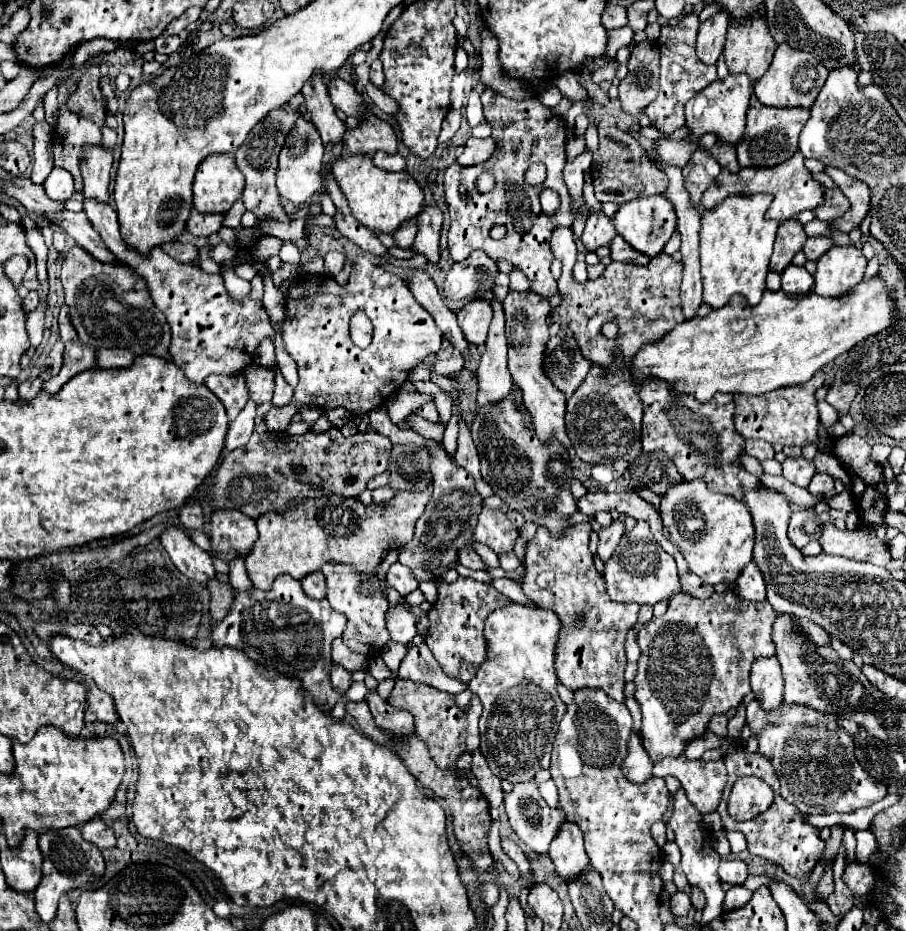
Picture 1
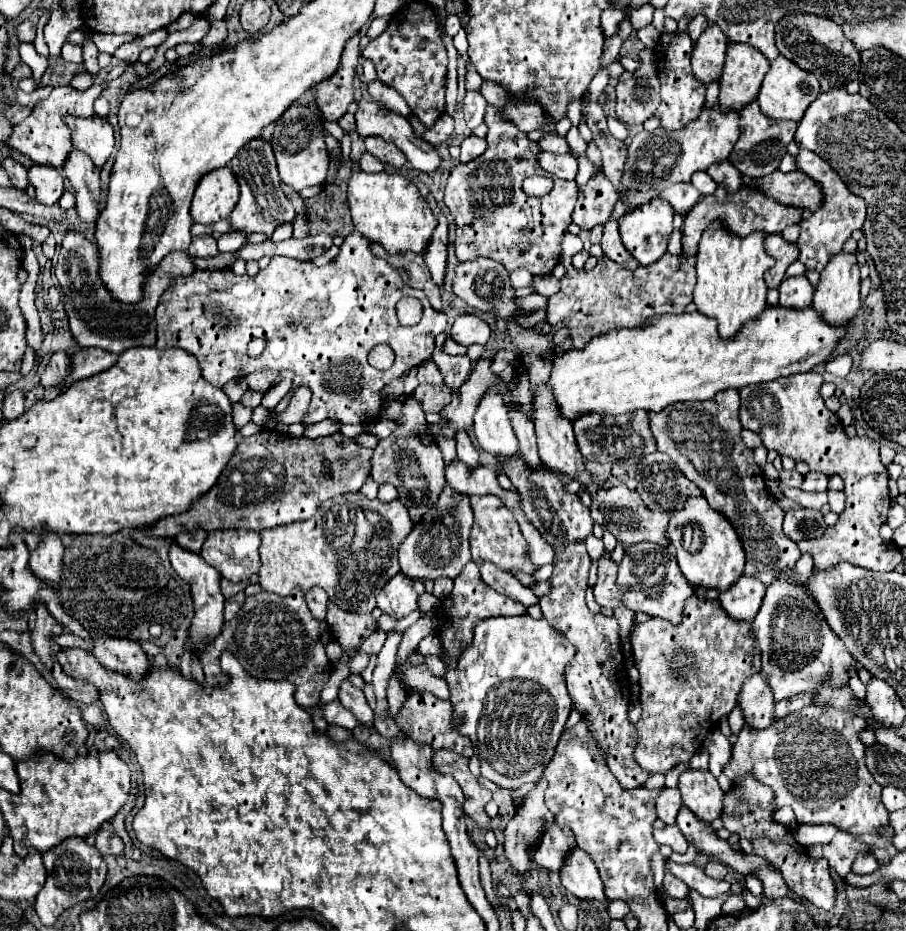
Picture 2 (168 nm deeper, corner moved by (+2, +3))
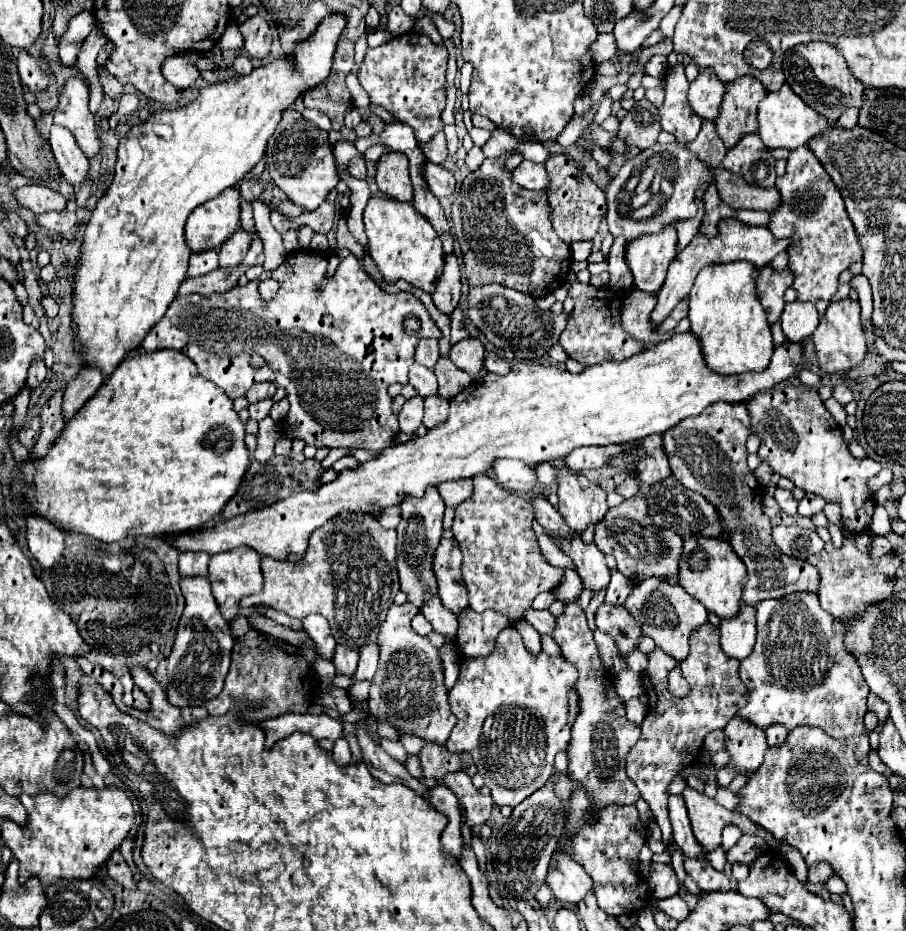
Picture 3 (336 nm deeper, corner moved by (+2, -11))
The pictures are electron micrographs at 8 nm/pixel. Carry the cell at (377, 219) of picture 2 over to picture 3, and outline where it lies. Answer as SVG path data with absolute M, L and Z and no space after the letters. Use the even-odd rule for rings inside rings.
M372 196L364 210L364 226L368 238L368 254L386 282L396 282L402 278L408 284L422 288L424 292L434 290L436 280L442 274L444 250L436 230L420 212L416 212L406 202L390 200L388 196Z

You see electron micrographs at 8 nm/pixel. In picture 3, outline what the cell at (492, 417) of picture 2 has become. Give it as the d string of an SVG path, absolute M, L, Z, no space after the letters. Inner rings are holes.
M510 458L494 460L492 472L498 484L516 492L530 492L538 482L536 472L530 470L528 464L522 464L522 460L510 460Z

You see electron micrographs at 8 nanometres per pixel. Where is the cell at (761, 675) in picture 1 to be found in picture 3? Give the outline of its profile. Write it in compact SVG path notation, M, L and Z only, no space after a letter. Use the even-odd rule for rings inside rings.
M734 716L726 728L726 750L730 752L730 762L718 770L718 784L728 786L736 774L756 770L768 748L766 732L762 728L754 728L748 720L738 720Z

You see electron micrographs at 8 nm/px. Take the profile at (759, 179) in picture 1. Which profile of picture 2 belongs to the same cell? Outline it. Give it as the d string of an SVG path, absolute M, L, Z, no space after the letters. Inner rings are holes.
M718 186L712 198L702 196L700 202L684 218L684 226L682 226L682 256L684 258L694 258L698 254L700 236L714 220L718 220L728 232L740 238L746 238L752 232L780 234L788 224L798 224L802 220L802 210L792 208L792 206L782 206L780 202L774 202L770 198L762 198L758 190L750 190L750 186L740 186L740 190L734 194L728 194L724 186Z

